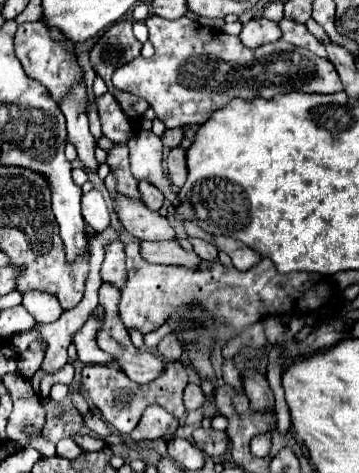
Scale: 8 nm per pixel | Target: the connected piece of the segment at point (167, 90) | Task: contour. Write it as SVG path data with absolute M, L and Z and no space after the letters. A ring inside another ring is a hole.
M149 16L145 20L149 40L155 46L153 58L135 58L119 66L113 74L113 84L119 90L133 92L149 102L155 116L167 130L189 124L201 124L217 106L225 106L229 98L273 98L277 94L301 90L335 94L343 90L343 82L329 60L277 40L259 48L247 48L237 36L227 36L221 30L195 24L189 18L165 20Z

